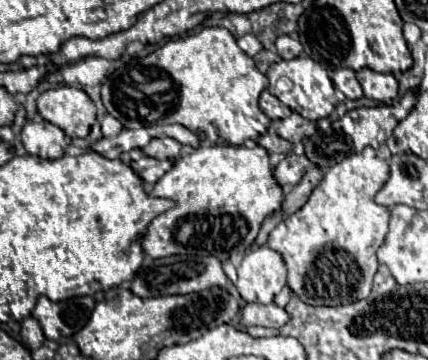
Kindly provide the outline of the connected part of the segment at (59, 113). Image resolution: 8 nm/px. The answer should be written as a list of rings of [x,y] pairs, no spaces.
[[[68,85],[42,93],[38,97],[38,113],[52,125],[58,125],[68,137],[88,137],[90,127],[96,121],[96,105],[92,103],[92,99],[82,89],[68,87]]]

